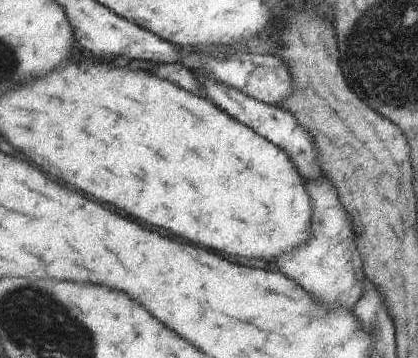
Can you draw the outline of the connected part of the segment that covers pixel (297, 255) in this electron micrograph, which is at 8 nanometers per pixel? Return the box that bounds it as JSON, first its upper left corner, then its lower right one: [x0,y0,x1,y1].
[278,181,364,309]

